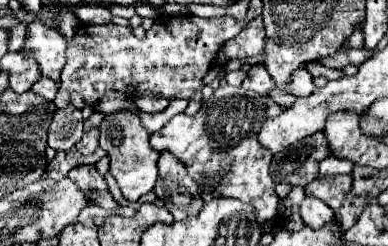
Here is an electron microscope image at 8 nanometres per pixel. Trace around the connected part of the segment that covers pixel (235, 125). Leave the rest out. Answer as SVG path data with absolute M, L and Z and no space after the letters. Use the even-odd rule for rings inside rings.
M227 87L217 89L195 115L177 113L161 131L151 135L149 143L157 153L173 153L189 169L189 175L193 175L197 185L211 185L211 189L201 191L205 203L213 201L213 197L239 199L253 205L259 225L267 221L279 223L277 213L281 199L277 197L275 183L271 181L273 177L269 175L273 153L257 141L257 133L265 119L277 117L283 109L271 97L237 91L229 93L225 89ZM219 171L223 171L223 177L215 183Z

